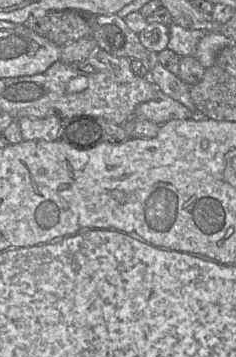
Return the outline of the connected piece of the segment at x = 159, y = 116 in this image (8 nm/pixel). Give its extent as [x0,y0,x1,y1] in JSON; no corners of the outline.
[133,90,195,125]

